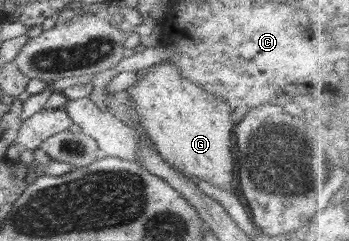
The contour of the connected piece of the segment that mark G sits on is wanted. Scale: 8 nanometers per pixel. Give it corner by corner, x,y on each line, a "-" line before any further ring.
156,63
149,67
143,76
126,90
138,112
138,120
154,143
156,150
171,166
182,172
197,176
220,189
235,192
232,189
233,168
237,167
233,146
233,130
236,125
230,117
230,108
223,99
203,90
195,82
181,76
181,71
173,63

